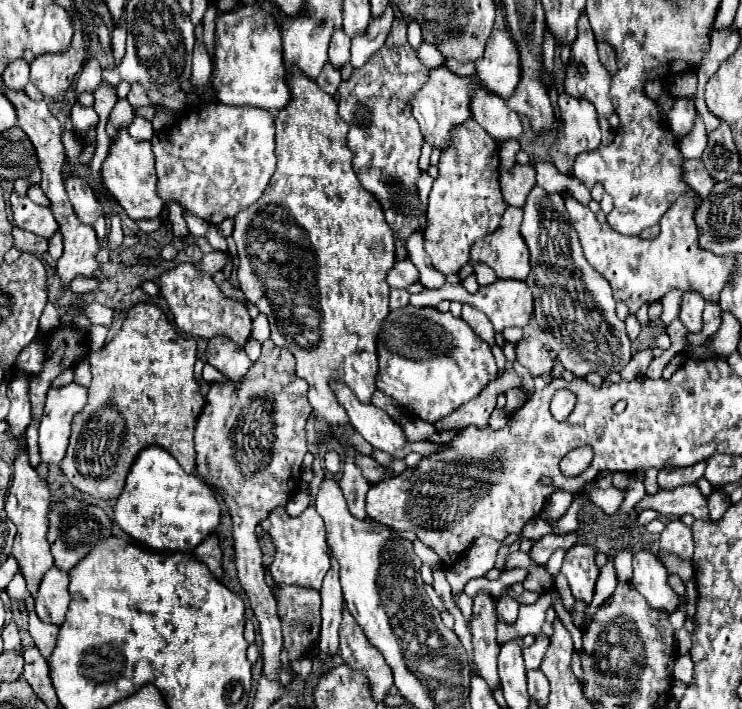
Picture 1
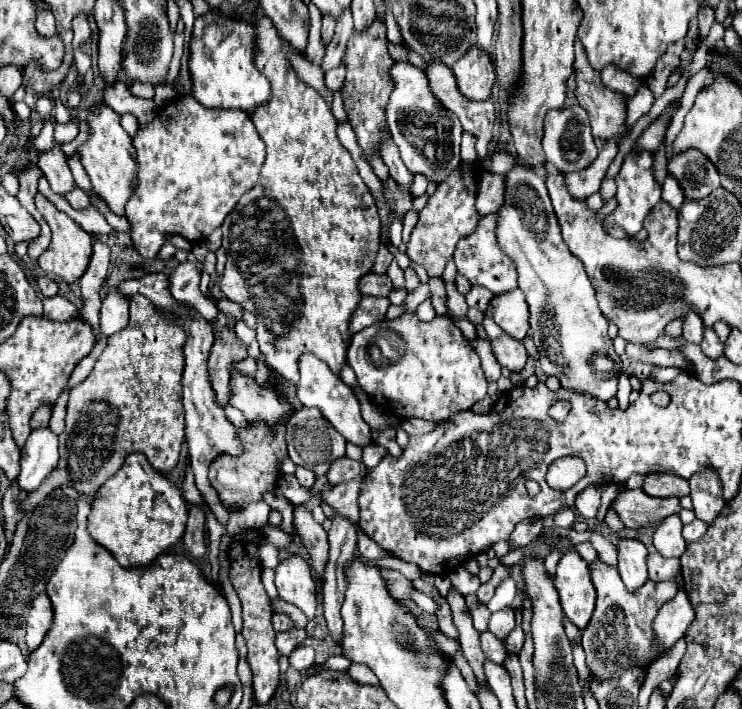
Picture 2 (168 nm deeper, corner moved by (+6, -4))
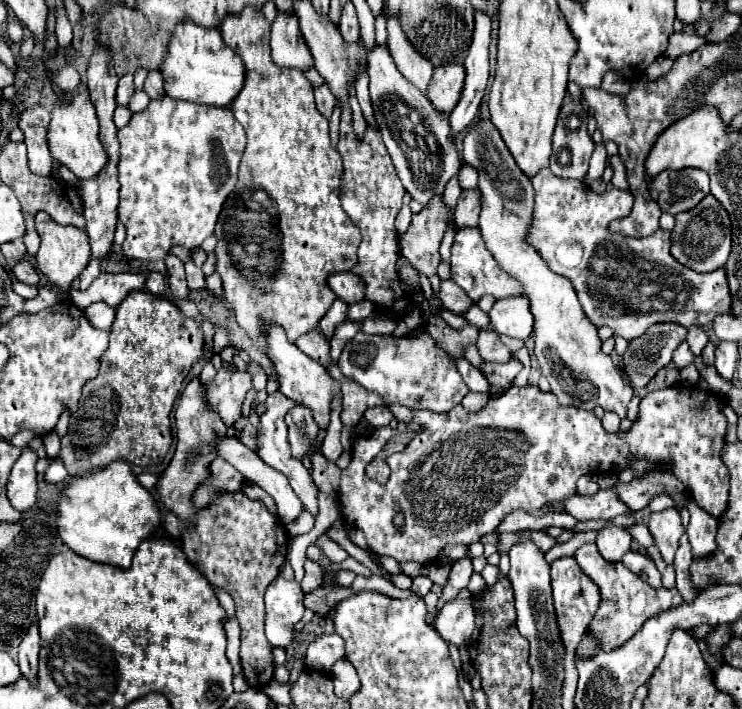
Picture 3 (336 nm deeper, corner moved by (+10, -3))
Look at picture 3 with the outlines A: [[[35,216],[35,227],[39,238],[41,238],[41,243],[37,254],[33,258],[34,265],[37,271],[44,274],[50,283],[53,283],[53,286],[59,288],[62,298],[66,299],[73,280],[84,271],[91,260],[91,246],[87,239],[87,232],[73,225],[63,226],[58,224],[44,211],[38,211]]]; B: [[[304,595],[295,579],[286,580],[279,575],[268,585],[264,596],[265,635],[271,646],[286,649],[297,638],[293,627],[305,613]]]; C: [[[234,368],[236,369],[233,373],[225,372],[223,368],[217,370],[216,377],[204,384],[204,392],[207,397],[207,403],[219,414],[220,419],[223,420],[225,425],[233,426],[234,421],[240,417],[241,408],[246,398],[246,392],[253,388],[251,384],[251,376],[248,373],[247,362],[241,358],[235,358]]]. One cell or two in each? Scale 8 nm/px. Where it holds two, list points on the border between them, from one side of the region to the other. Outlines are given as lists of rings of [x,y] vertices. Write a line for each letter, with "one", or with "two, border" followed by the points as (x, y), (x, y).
A: one
B: one
C: one

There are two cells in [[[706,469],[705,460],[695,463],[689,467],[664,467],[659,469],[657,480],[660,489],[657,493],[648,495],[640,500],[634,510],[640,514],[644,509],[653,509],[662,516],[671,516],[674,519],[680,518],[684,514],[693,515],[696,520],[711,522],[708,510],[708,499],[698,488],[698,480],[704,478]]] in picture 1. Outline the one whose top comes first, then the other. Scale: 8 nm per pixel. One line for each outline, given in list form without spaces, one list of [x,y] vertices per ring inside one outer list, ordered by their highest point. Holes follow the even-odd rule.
[[[705,460],[695,463],[689,467],[664,467],[659,469],[657,480],[660,489],[674,489],[680,485],[698,484],[700,478],[704,478],[706,469]]]
[[[697,484],[680,485],[674,489],[659,489],[655,494],[646,494],[635,506],[634,510],[638,514],[644,509],[653,509],[661,516],[671,516],[674,519],[689,513],[696,520],[712,521],[707,496],[700,492]]]

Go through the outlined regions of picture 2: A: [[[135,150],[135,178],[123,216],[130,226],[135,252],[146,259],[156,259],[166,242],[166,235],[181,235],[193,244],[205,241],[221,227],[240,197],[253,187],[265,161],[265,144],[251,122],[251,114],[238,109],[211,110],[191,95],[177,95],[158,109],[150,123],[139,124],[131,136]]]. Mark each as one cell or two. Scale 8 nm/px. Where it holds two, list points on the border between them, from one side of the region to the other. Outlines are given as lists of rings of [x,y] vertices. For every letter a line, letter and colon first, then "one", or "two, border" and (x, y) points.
A: one

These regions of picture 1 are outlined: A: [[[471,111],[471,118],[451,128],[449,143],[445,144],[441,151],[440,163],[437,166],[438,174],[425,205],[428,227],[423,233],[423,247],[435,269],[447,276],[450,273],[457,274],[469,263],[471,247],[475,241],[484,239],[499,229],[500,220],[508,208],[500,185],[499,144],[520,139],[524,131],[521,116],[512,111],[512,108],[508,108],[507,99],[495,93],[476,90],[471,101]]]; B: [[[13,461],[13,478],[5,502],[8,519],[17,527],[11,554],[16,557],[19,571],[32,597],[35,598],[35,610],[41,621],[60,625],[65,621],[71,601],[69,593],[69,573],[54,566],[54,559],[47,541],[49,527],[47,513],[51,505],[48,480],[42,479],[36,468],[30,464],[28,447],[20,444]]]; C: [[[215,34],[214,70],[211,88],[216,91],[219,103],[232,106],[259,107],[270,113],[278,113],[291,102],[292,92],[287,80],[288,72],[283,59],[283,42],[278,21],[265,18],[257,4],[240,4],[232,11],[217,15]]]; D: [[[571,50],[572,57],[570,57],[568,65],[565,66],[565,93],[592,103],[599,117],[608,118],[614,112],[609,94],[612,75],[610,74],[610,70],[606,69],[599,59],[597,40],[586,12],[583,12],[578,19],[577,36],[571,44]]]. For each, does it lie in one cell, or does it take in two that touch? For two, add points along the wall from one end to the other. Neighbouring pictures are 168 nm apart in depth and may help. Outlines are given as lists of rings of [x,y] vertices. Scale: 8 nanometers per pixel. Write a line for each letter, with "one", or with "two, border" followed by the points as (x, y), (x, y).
A: two, border (471, 118), (485, 130), (498, 144)
B: two, border (53, 566), (41, 578), (35, 598)
C: one
D: one

